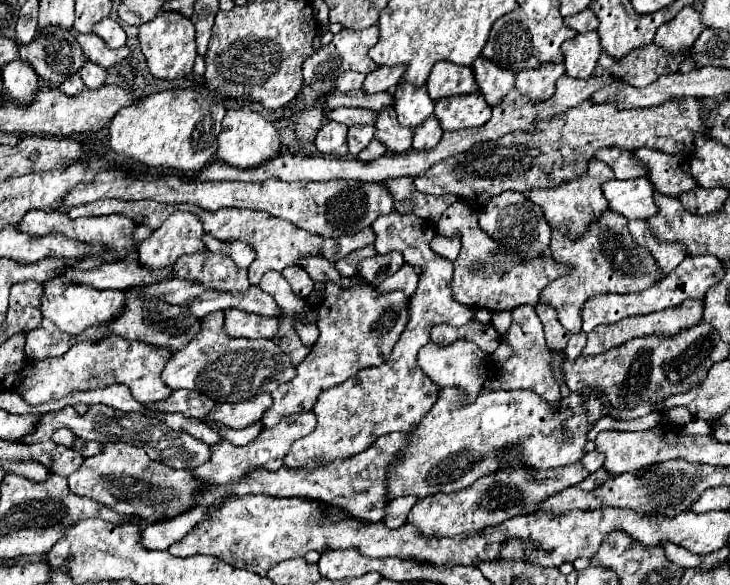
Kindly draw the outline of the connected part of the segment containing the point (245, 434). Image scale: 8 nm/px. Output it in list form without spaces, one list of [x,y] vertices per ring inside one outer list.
[[[211,423],[211,429],[221,437],[221,439],[231,442],[237,446],[245,446],[247,443],[255,439],[263,429],[261,423],[253,423],[247,429],[234,430],[229,427],[219,427],[217,423]]]

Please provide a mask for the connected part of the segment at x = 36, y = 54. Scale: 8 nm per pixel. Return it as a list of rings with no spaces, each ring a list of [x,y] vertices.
[[[45,29],[35,35],[35,41],[21,47],[21,59],[27,61],[35,73],[51,85],[61,85],[67,77],[75,75],[87,61],[75,35],[67,29]]]

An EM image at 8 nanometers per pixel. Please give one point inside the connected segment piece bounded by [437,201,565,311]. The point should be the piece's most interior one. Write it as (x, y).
(485, 275)

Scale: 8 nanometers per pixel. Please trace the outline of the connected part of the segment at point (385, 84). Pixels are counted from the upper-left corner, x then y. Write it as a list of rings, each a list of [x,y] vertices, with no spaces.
[[[395,65],[395,67],[379,67],[375,73],[369,73],[363,81],[363,91],[367,95],[379,93],[379,91],[387,91],[389,87],[393,87],[401,75],[403,75],[405,67],[403,65]]]

